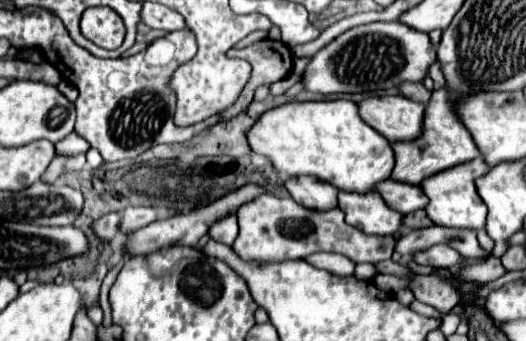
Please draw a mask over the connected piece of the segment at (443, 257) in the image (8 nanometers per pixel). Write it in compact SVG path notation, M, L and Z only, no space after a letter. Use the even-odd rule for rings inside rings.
M435 245L433 249L427 249L425 253L415 253L413 257L419 265L431 265L431 267L455 267L463 265L467 257L463 257L459 251L451 249L449 245Z

